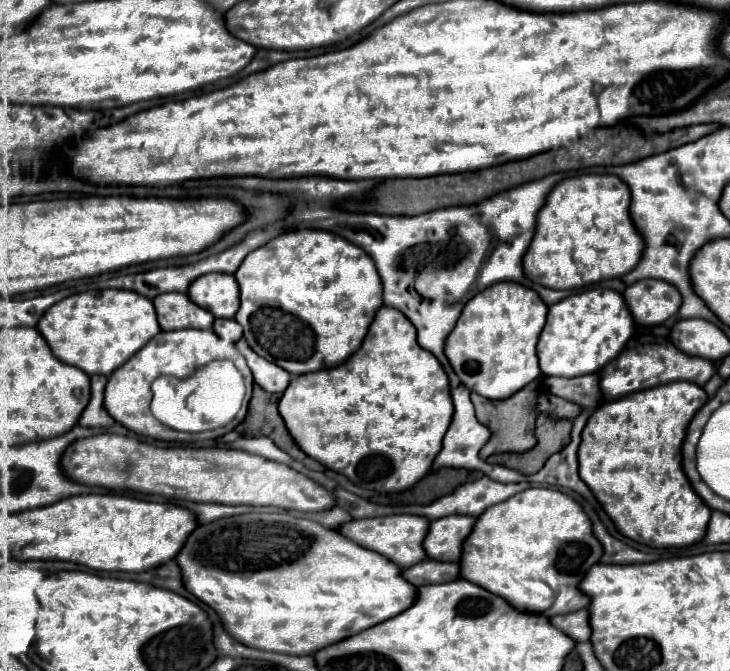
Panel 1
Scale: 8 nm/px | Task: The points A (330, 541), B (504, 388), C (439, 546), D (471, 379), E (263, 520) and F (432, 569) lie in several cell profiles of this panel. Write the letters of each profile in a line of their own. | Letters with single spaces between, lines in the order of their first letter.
A E
B D
C
F

